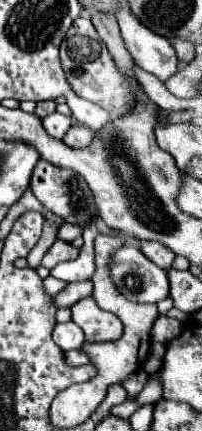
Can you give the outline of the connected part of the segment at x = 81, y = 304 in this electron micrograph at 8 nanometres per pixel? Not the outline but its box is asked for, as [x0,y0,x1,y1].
[71,296,123,342]

